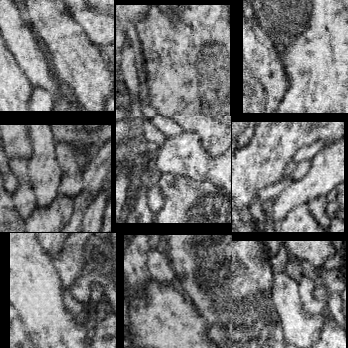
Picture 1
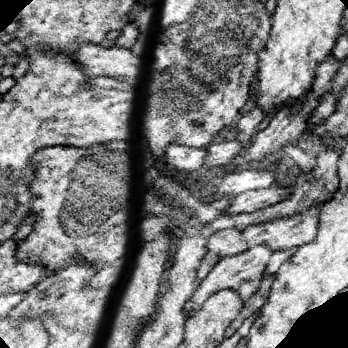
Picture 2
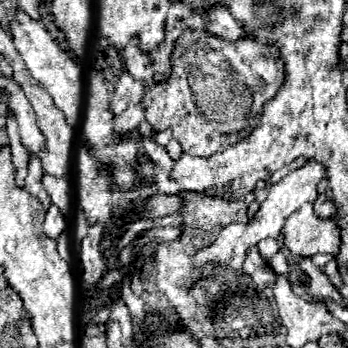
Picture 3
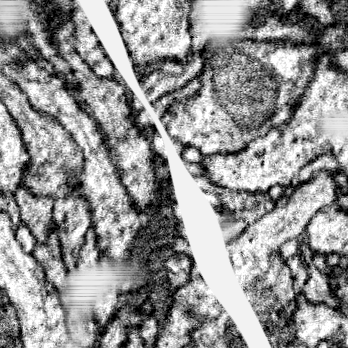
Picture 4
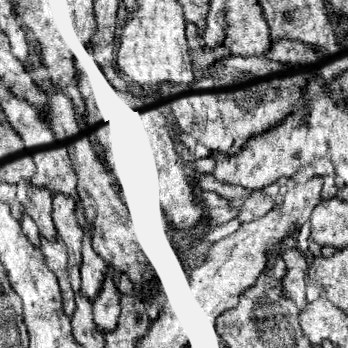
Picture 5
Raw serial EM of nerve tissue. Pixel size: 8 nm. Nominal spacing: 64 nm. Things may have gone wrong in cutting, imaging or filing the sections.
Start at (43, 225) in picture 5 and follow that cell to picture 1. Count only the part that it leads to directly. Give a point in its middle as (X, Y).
(43, 173)

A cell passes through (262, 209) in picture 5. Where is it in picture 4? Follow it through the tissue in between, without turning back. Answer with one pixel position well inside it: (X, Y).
(249, 206)

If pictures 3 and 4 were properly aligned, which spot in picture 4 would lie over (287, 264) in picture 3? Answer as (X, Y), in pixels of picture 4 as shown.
(302, 261)

